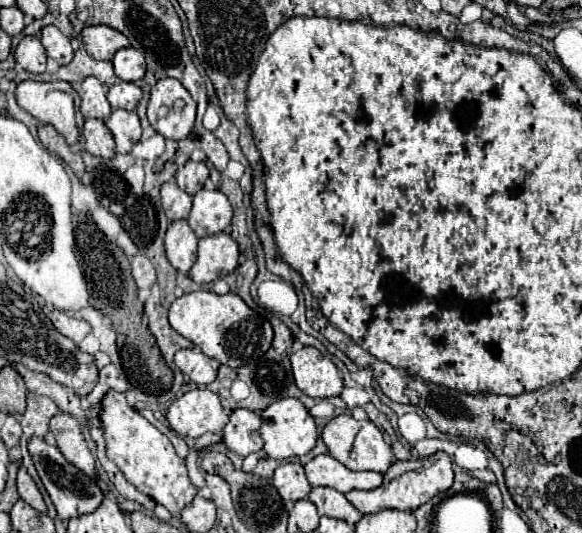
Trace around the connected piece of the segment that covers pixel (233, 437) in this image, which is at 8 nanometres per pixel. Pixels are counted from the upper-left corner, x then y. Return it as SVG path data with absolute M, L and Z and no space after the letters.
M234 409L228 425L222 431L222 441L230 451L242 457L260 451L260 415L250 409Z

